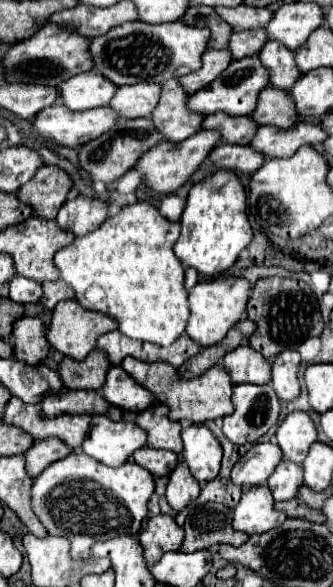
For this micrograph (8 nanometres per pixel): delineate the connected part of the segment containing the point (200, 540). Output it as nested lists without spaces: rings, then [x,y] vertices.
[[[206,503],[192,509],[184,525],[184,543],[180,551],[194,553],[220,543],[228,543],[234,547],[242,545],[248,539],[248,535],[234,531],[230,519],[232,509],[224,507],[222,503]]]

